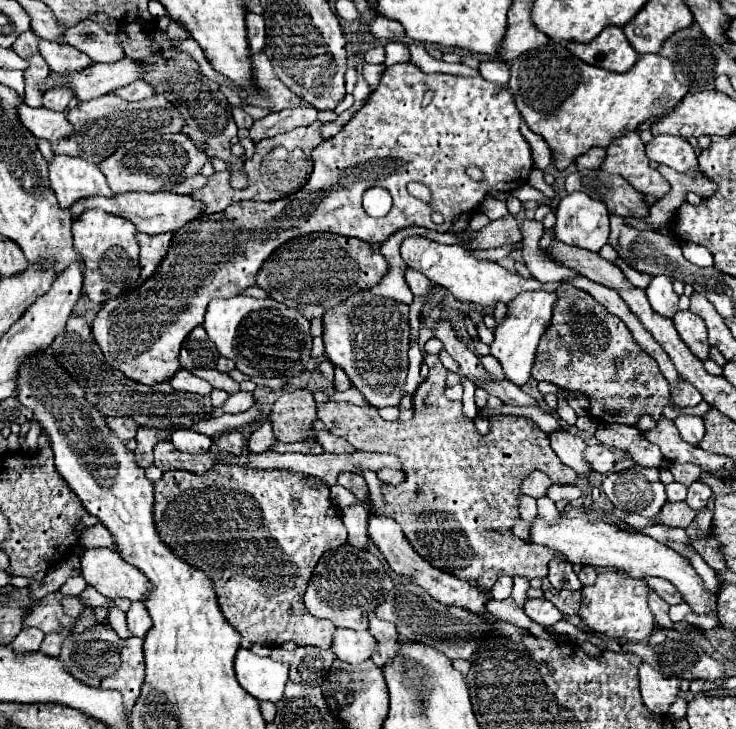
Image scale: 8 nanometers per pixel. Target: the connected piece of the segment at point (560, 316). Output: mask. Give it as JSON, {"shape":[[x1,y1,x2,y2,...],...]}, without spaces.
{"shape":[[563,283,555,295,557,303,551,325,537,347,537,359,531,371,533,379,585,395,589,399,587,413,603,425,621,423,635,427,643,415,657,421,669,403,669,383,655,359,635,343,625,323,589,293]]}

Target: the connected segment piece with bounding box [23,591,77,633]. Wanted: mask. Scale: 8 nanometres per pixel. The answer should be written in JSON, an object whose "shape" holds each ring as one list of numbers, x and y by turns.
{"shape":[[57,591,57,593,51,593,49,597,43,597,41,601,35,601,29,613,25,613,23,627,37,627,43,633,55,633,63,629,73,631,73,627,77,625,77,619,63,613,61,599,63,595]]}

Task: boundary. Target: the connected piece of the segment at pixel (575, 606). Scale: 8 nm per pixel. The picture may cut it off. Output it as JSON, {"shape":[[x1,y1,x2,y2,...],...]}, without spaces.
{"shape":[[561,590,557,591,557,594,553,594,551,591,545,591,544,597,549,599,563,615,569,615,571,617,571,615,577,615,582,595,581,590]]}

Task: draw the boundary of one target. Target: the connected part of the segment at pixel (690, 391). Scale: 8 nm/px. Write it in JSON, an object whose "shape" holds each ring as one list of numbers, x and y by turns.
{"shape":[[683,379,679,381,677,387,671,387,671,401,677,403,673,407,683,409,683,407,689,407,689,405,697,405,701,399,703,399,701,393,691,383,687,383]]}

